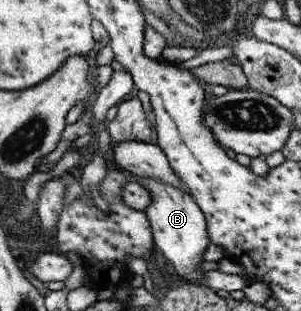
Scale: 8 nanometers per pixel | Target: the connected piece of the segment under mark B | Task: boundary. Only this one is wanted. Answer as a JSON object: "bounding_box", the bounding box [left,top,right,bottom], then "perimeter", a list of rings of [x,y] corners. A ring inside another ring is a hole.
{"bounding_box":[131,175,209,285],"perimeter":[[[139,175],[131,179],[146,188],[150,194],[149,204],[142,211],[147,217],[155,248],[172,264],[182,278],[181,280],[202,285],[204,272],[195,270],[203,262],[201,254],[209,242],[204,216],[200,208],[193,202],[189,193],[163,181]]]}

